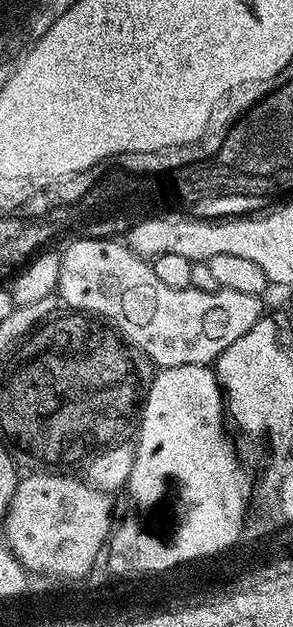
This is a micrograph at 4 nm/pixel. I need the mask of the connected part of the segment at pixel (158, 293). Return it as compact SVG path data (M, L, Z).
M77 237L59 257L56 292L63 305L65 302L73 311L98 314L101 319L110 320L121 339L143 352L158 368L211 365L264 312L259 297L236 290L222 288L208 292L191 286L168 286L159 281L143 257L114 238Z

